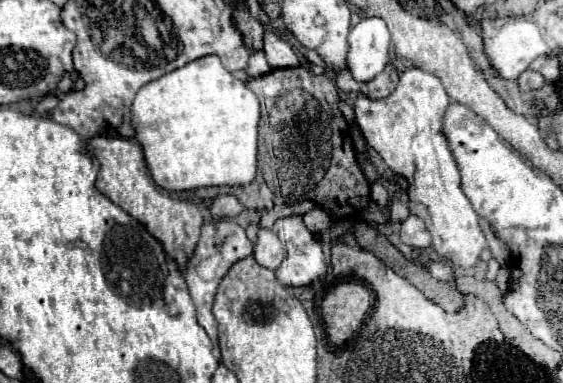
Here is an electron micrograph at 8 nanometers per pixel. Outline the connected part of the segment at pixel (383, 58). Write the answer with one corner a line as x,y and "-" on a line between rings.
365,17
355,27
351,27
349,45
351,49
347,55
347,67
357,81
371,81
385,69
389,61
389,29
381,17

